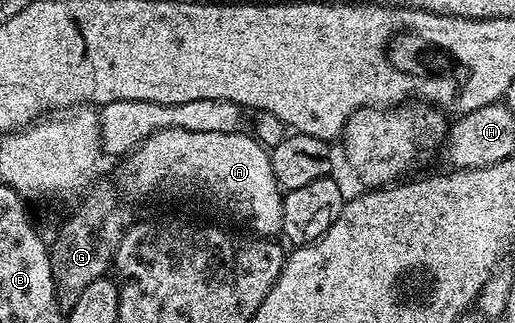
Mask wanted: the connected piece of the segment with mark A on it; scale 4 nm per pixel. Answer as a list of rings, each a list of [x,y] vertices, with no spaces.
[[[160,129],[159,132],[152,133],[145,141],[134,148],[131,156],[129,157],[129,168],[126,172],[126,176],[130,179],[130,184],[139,192],[140,195],[146,196],[149,192],[166,192],[169,188],[175,188],[178,192],[191,192],[194,196],[203,196],[206,200],[211,200],[214,204],[219,204],[220,207],[226,208],[226,212],[234,220],[239,220],[242,224],[247,224],[249,231],[256,236],[264,236],[267,238],[274,238],[282,231],[282,197],[284,195],[283,189],[278,187],[276,182],[276,174],[272,174],[272,162],[270,161],[269,151],[263,145],[259,144],[257,139],[253,135],[245,134],[242,130],[228,133],[204,133],[197,130],[186,129]]]

